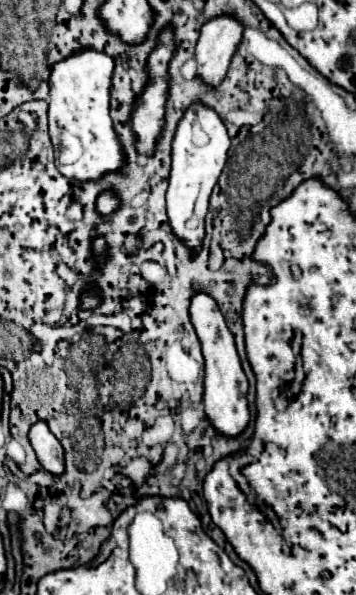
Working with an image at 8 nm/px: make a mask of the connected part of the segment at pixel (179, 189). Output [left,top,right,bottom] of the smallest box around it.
[166,101,230,251]

